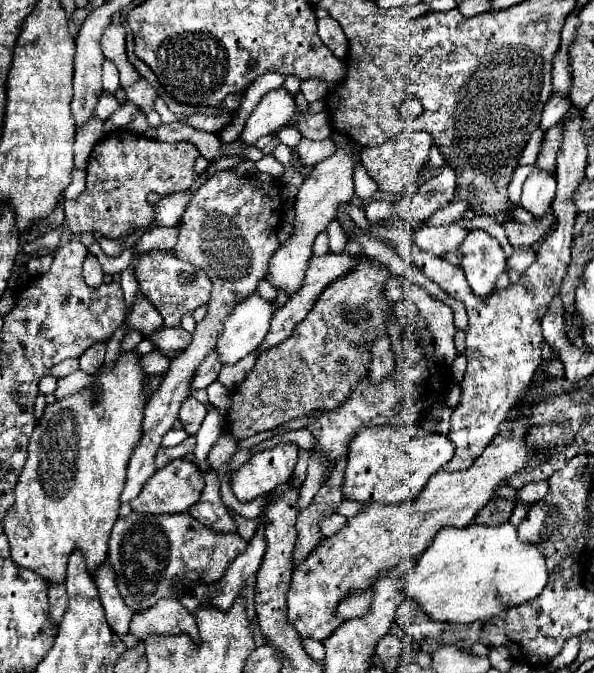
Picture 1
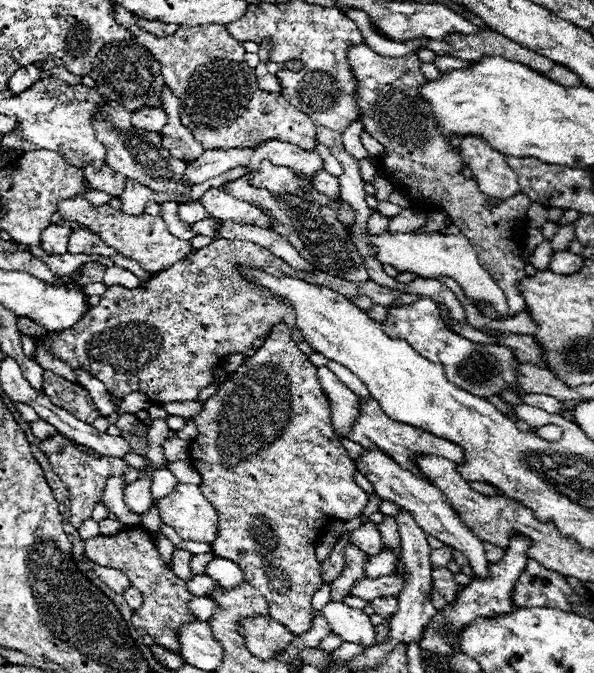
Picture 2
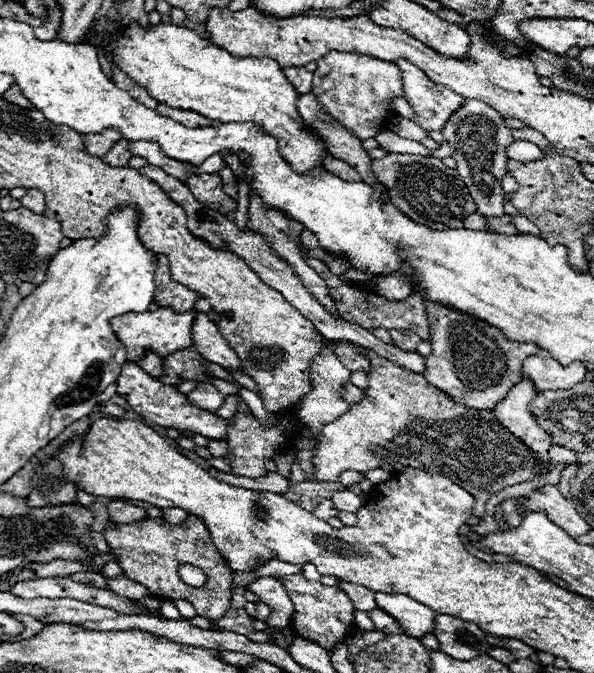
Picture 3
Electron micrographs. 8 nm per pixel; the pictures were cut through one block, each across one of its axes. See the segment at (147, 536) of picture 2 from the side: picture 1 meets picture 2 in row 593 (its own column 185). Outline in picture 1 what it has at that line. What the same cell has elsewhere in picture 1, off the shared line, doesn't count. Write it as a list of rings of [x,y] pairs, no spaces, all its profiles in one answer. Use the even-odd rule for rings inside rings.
[[[116,128],[96,142],[86,174],[88,184],[80,198],[64,200],[66,222],[64,226],[72,234],[102,232],[106,238],[126,236],[130,228],[148,226],[154,218],[154,208],[148,204],[148,194],[172,194],[192,186],[198,178],[194,172],[194,160],[200,156],[192,142],[160,142],[142,134]]]

